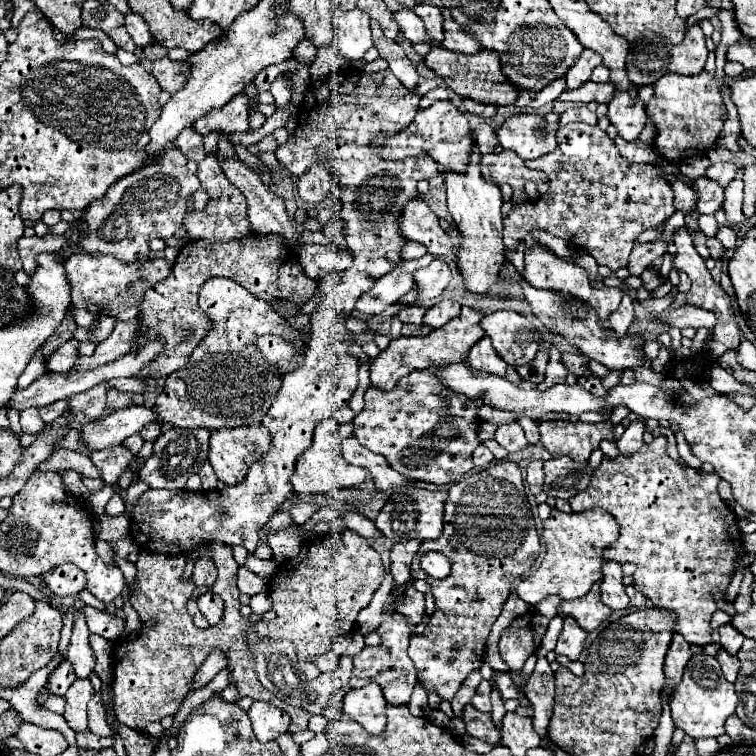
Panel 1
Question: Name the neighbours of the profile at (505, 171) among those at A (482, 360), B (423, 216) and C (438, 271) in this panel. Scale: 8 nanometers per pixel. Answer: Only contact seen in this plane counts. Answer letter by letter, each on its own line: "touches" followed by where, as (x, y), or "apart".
A: apart
B: apart
C: apart

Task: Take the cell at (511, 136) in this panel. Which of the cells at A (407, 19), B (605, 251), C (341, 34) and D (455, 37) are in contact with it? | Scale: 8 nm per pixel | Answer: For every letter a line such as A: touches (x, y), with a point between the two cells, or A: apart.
A: apart
B: touches (548, 152)
C: apart
D: apart

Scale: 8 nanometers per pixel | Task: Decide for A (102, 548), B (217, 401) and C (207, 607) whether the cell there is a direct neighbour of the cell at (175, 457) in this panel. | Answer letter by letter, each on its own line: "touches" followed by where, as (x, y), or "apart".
A: apart
B: touches (192, 428)
C: apart

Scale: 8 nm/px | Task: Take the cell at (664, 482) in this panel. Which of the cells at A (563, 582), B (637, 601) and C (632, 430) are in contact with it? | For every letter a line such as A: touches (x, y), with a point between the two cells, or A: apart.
A: touches (610, 515)
B: touches (642, 593)
C: touches (633, 453)

